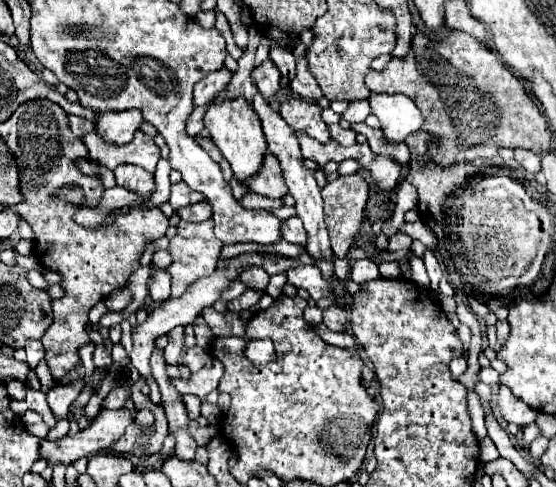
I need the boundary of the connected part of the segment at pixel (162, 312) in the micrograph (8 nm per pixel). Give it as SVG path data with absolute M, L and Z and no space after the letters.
M304 252L300 258L282 258L282 260L264 260L260 254L242 254L242 256L236 256L236 258L230 258L226 260L226 270L216 270L210 278L200 278L198 282L194 282L194 286L188 286L188 290L180 296L180 298L170 298L168 302L160 304L158 308L152 310L152 314L148 314L146 322L144 324L136 324L132 326L132 344L134 344L134 356L138 356L138 372L146 378L146 384L148 386L154 386L154 376L150 376L150 354L152 354L152 346L156 342L158 336L164 336L168 334L174 326L180 326L180 324L190 324L194 322L194 318L198 316L198 312L206 306L212 306L220 296L220 290L224 290L232 278L236 278L238 274L238 268L246 266L246 264L252 264L252 266L262 266L268 274L280 274L292 266L302 266L302 264L314 264L312 256L308 252Z

